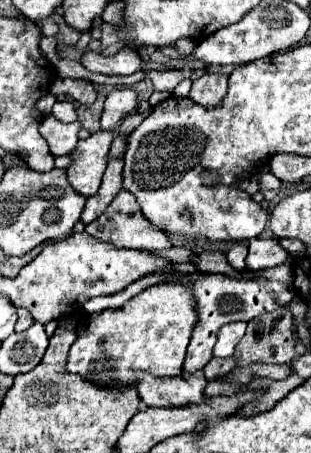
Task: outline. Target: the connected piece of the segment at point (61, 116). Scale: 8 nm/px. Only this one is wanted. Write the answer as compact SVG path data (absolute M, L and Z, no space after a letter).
M56 102L52 108L52 116L60 122L74 122L76 120L76 108L72 102Z

